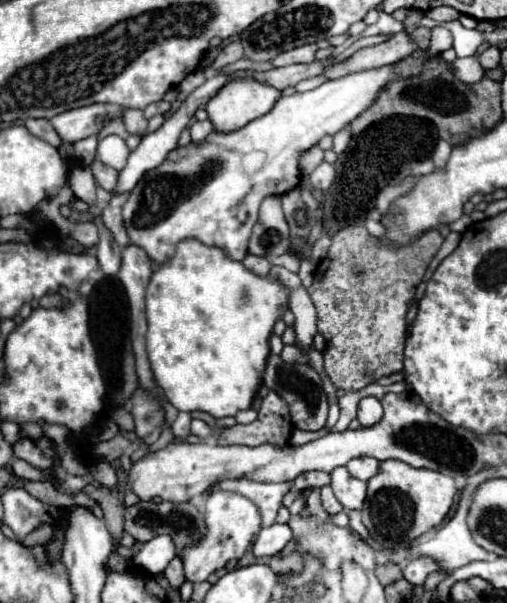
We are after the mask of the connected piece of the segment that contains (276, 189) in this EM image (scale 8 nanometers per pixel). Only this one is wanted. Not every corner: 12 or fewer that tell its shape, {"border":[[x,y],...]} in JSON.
{"border":[[392,65],[284,95],[176,147],[122,207],[156,263],[194,237],[234,259],[264,197],[394,79]]}

